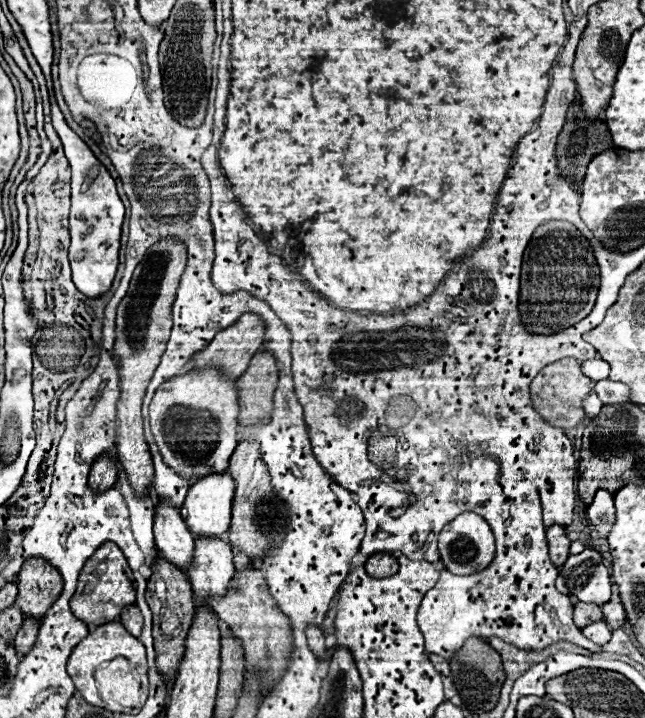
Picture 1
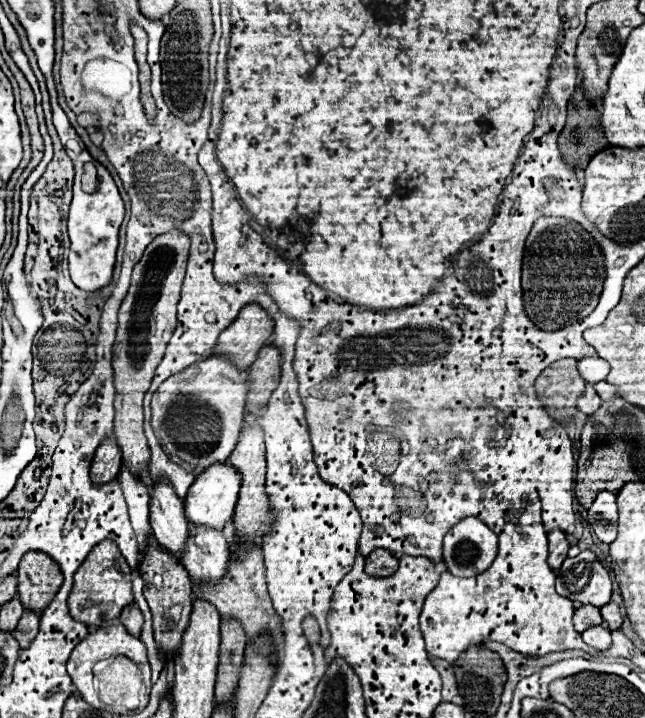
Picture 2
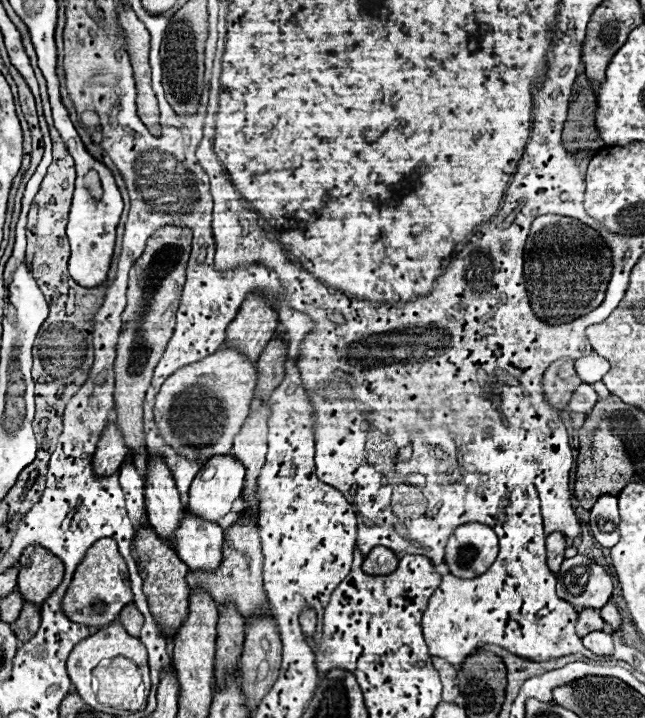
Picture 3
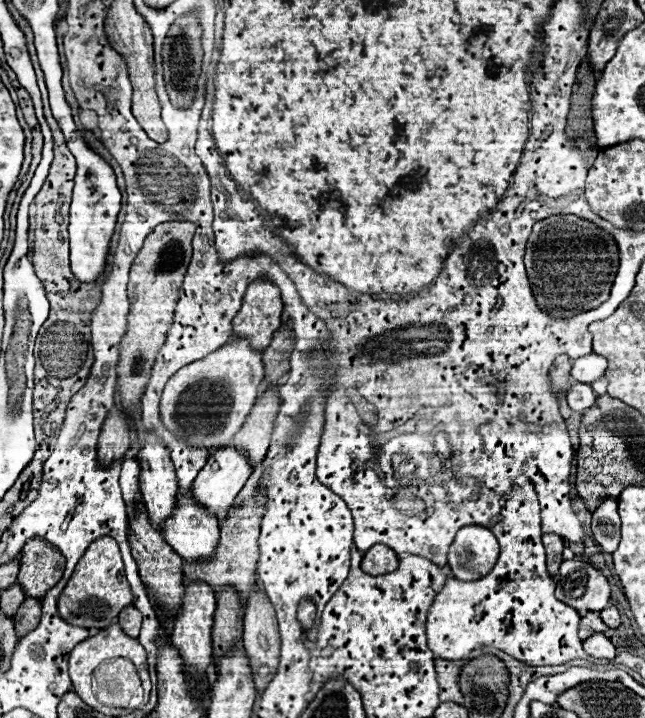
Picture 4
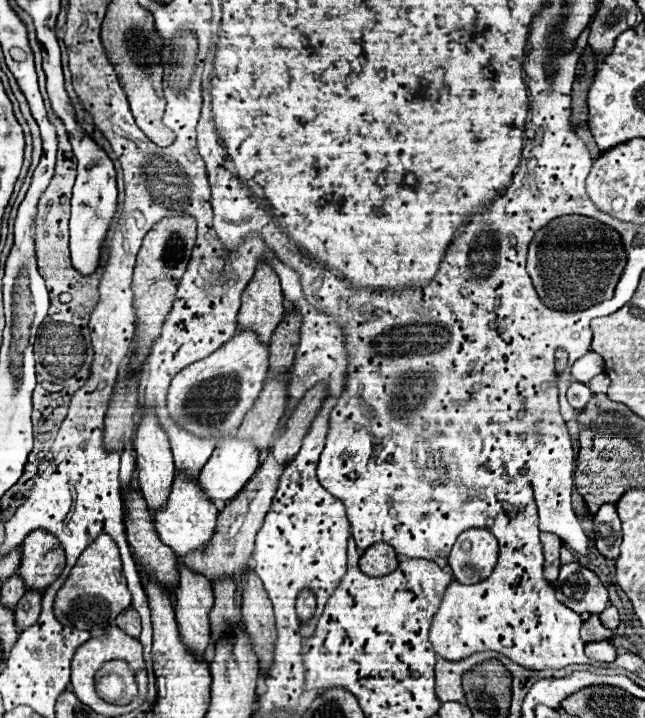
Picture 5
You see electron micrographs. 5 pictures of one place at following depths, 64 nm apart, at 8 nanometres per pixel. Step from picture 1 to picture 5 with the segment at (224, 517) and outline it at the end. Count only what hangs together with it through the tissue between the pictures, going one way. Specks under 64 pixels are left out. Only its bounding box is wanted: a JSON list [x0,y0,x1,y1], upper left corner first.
[198,438,258,508]

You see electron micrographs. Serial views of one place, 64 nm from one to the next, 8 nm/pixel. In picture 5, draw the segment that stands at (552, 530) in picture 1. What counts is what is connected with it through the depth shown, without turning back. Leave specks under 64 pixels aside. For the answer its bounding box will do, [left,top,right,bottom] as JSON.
[540,532,562,582]

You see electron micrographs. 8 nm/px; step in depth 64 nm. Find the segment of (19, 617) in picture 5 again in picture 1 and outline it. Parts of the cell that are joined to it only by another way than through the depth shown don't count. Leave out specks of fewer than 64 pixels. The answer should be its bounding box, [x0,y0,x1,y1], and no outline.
[14,618,40,656]

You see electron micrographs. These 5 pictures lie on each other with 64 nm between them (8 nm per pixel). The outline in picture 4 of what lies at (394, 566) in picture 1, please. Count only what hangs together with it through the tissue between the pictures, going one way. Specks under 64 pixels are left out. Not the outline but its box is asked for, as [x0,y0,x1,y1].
[362,546,398,576]

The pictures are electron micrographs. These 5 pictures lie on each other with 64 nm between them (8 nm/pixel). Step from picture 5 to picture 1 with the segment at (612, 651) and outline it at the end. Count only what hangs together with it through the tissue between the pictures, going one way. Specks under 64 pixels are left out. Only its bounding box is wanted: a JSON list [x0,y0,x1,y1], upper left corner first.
[582,620,612,646]

